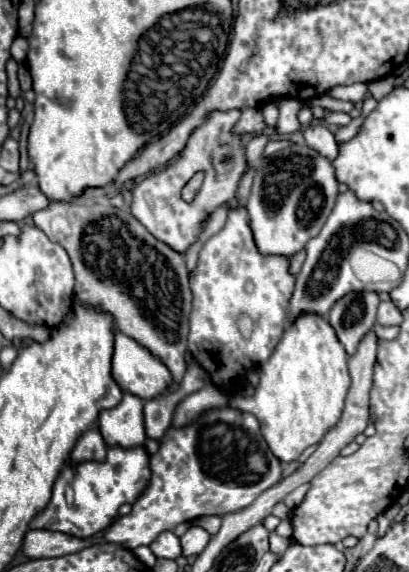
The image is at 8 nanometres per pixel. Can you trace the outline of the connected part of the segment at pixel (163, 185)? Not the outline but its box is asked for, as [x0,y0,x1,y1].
[131,111,247,253]

